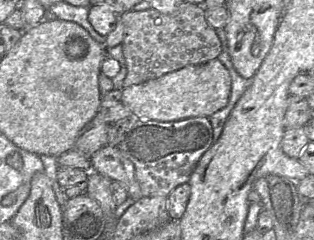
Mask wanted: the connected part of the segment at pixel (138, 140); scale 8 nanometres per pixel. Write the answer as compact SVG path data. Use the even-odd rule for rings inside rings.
M208 117L169 122L135 119L117 147L134 164L143 196L168 197L177 186L188 183L201 156L213 143L213 128Z

